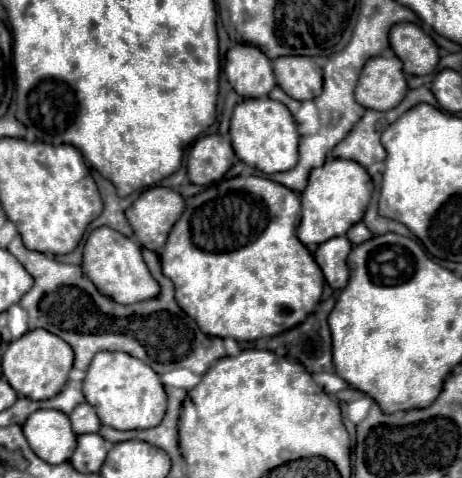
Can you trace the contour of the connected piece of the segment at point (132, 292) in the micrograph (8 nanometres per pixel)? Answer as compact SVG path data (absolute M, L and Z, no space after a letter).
M108 226L96 228L88 236L88 242L84 246L82 268L102 294L112 296L120 304L134 304L140 300L148 300L148 298L158 296L158 292L160 292L160 284L152 278L152 274L142 258L142 248L128 236L116 232Z

